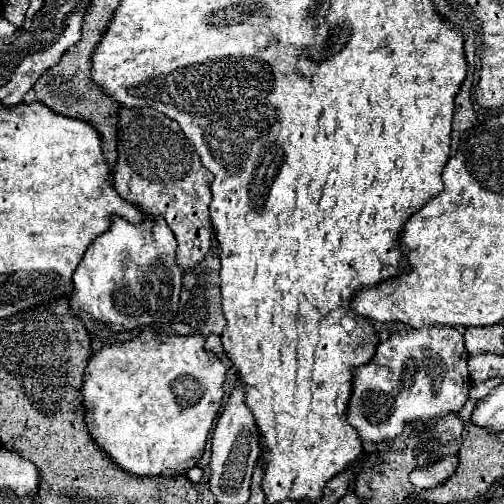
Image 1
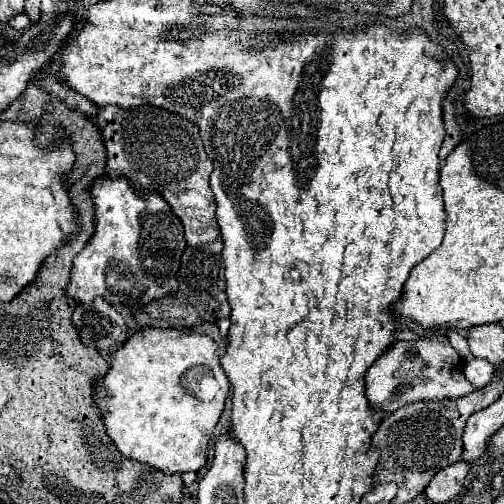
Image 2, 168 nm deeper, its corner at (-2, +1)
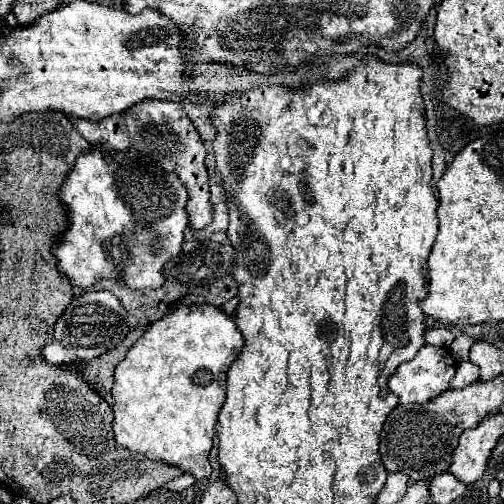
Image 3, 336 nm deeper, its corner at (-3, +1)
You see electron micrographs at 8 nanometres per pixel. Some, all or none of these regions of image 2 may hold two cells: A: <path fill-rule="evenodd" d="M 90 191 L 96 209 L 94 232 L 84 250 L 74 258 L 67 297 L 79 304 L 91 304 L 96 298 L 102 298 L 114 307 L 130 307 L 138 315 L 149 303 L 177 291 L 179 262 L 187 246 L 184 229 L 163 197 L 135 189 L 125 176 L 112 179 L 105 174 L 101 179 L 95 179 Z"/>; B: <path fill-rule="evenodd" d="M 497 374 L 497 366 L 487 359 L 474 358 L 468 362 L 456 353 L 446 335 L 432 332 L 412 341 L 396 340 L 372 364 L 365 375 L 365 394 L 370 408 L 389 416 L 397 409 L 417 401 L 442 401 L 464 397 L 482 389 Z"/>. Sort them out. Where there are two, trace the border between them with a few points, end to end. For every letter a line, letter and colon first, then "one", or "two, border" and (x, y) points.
A: one
B: two, border (465, 362), (462, 369), (463, 375), (477, 388)

